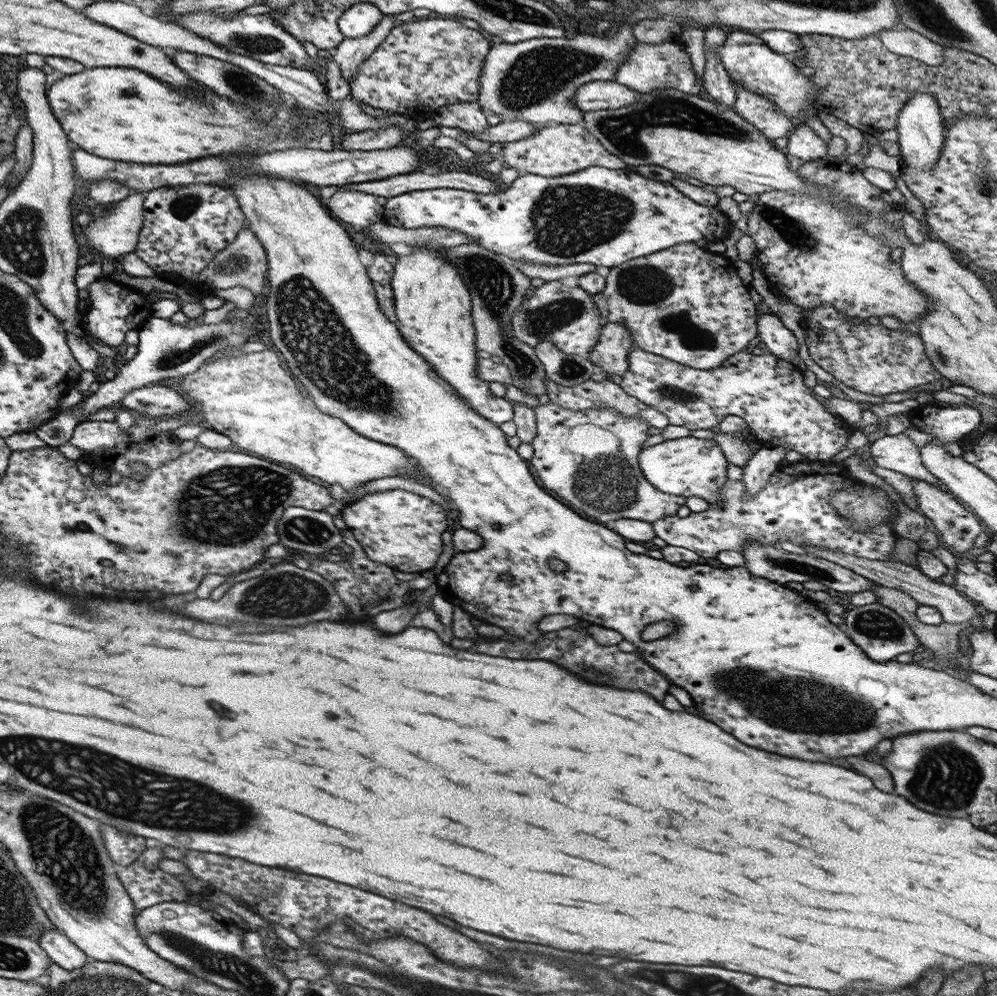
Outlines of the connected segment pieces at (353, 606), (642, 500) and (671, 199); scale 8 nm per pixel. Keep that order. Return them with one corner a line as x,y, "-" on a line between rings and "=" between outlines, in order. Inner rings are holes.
361,548
353,550
350,558
343,558
337,562
325,559
309,560
310,571
323,577
337,592
337,596
345,602
347,612
351,612
355,618
365,616
365,600
367,600
367,616
375,616
381,610
391,610
411,603
409,596
412,591
425,589
431,586
433,579
418,577
409,581
401,581
394,577
393,569
379,562
367,559
365,551
=
550,401
537,404
532,409
536,433
530,442
533,455
529,464
533,466
541,484
551,490
557,499
567,502
570,508
581,510
589,519
597,520
597,523
611,521
614,517
637,519
651,524
659,518
675,515
677,509
685,504
686,500
681,496
659,493
641,475
636,459
641,451
640,444
649,436
649,424
645,420
633,416
623,418
613,408
565,410
=
589,166
589,167
587,167
587,168
584,168
584,169
583,169
583,170
579,170
579,171
575,171
575,172
574,172
574,173
571,173
571,174
564,174
564,175
559,175
559,176
553,176
553,177
542,177
542,176
539,176
539,175
535,175
535,174
531,174
531,173
526,173
526,174
525,174
525,175
521,175
521,176
518,176
518,177
517,177
517,178
515,178
515,179
514,179
514,180
513,180
513,181
512,181
512,182
511,182
511,183
509,183
509,187
508,187
508,188
507,188
507,189
506,189
506,190
503,190
503,191
499,191
499,193
495,193
495,194
487,194
487,193
483,193
483,194
481,194
481,193
476,193
476,192
471,192
471,191
466,191
466,190
459,190
459,189
455,189
455,188
433,188
433,189
429,189
429,190
427,190
427,189
423,189
423,190
413,190
413,191
411,191
411,192
405,192
405,193
401,193
401,194
398,194
398,195
395,195
395,196
392,196
392,197
389,197
389,198
386,198
386,201
385,201
385,204
384,204
384,208
383,208
383,221
384,221
384,222
385,222
385,223
387,223
387,224
390,224
390,225
391,225
391,226
394,226
394,227
397,227
397,228
402,228
402,229
418,229
418,228
421,228
421,227
443,227
443,228
447,228
447,229
455,229
455,230
457,230
457,231
461,231
461,233
465,233
465,235
467,235
467,237
471,237
471,239
473,239
473,242
475,242
475,244
477,244
477,245
479,245
479,246
480,246
480,247
483,247
483,248
486,248
486,249
487,249
487,250
490,250
490,251
491,251
491,252
494,252
494,253
497,253
497,254
498,254
498,255
503,255
503,256
504,256
504,257
505,257
505,258
507,258
507,259
509,259
509,260
517,260
517,261
518,261
518,262
537,262
537,263
538,263
538,264
547,264
547,265
548,265
548,266
556,266
556,265
557,265
557,264
559,264
559,265
560,265
560,266
562,266
562,265
563,265
563,264
593,264
593,265
594,265
594,266
603,266
603,267
605,267
605,268
609,268
609,269
611,269
611,268
613,268
613,267
615,267
615,266
617,266
617,267
618,267
618,268
619,268
619,267
620,267
620,265
621,265
621,264
623,264
623,262
627,262
627,260
631,260
631,259
634,259
634,258
639,258
639,257
644,257
644,256
647,256
647,255
648,255
648,254
651,254
651,253
654,253
654,252
655,252
655,251
659,251
659,250
663,250
663,249
666,249
666,248
667,248
667,247
671,247
671,246
673,246
673,245
676,245
676,244
679,244
679,243
683,243
683,242
692,242
692,243
701,243
701,244
704,244
704,243
706,243
706,244
708,244
708,243
711,243
711,242
712,242
712,243
713,243
713,242
714,242
714,241
719,241
719,240
721,240
721,239
723,239
723,238
724,238
724,236
725,236
725,233
726,233
726,232
727,232
727,230
728,230
728,228
729,228
729,221
728,221
728,219
727,219
727,217
726,217
726,216
725,216
725,215
724,215
724,214
723,214
723,213
722,213
722,212
721,212
721,211
720,211
720,210
719,210
719,209
718,209
718,207
717,207
717,205
715,205
715,206
710,206
710,207
708,207
708,206
705,206
705,205
702,205
702,204
699,204
699,203
696,203
696,202
693,202
693,200
691,200
691,199
690,199
690,198
689,198
689,197
686,197
686,196
685,196
685,195
684,195
684,194
681,194
681,192
679,192
679,190
675,190
675,188
673,188
673,186
671,186
671,183
670,183
670,182
667,182
667,181
665,181
665,182
661,182
661,181
657,181
657,180
651,180
651,179
649,179
649,178
645,178
645,177
643,177
643,176
641,176
641,175
639,175
639,174
637,174
637,173
635,173
635,172
634,172
634,173
629,173
629,172
627,172
627,171
624,171
624,169
623,169
623,168
621,168
621,169
619,169
619,170
611,170
611,169
606,169
606,168
603,168
603,167
600,167
600,166
-
587,186
589,186
589,198
591,198
591,200
589,200
589,202
597,202
597,204
587,204
587,200
585,200
585,198
587,198
-
581,196
583,196
583,200
585,200
585,202
583,202
583,200
581,200
581,202
579,202
579,200
577,200
577,202
575,202
575,198
581,198

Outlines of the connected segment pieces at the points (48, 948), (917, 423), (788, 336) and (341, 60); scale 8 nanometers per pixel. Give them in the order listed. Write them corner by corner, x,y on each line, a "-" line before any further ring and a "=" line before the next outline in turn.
55,927
43,930
37,944
50,962
63,971
79,971
88,964
88,957
=
929,402
911,409
906,415
915,429
929,434
939,444
959,442
981,422
977,409
963,404
945,407
=
773,313
759,314
755,326
756,335
765,344
765,351
770,355
787,362
797,356
797,338
=
389,15
375,26
371,32
359,38
342,38
341,43
335,46
331,51
331,59
339,66
339,74
343,80
353,79
358,66
365,62
365,60
375,51
375,48
383,42
387,33
395,28
394,19

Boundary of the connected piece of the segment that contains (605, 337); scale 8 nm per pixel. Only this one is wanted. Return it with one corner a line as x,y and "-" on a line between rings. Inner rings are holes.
606,322
593,349
586,356
593,366
599,366
605,372
607,378
613,374
621,376
628,370
627,355
632,348
631,343
633,338
623,324

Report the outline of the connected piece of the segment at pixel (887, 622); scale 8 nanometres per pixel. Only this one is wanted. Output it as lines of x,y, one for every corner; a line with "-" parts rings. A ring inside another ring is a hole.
873,603
865,606
856,606
843,613
845,627
844,634
861,648
861,652
873,660
873,662
889,662
897,654
910,652
917,649
919,639
911,630
911,627
896,613
886,606

